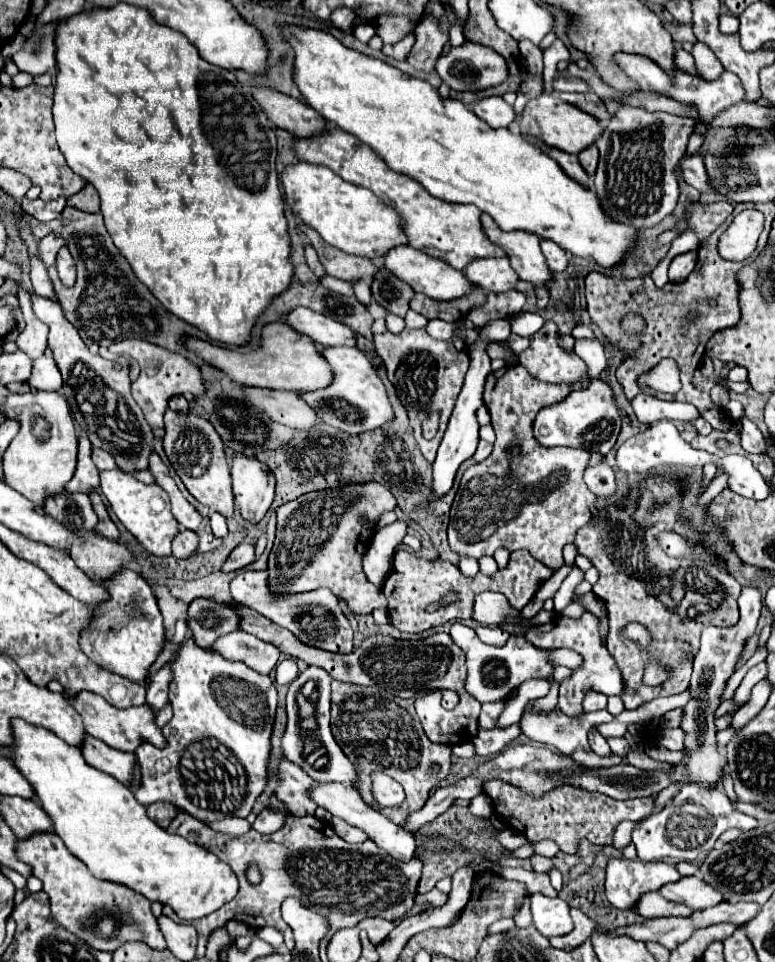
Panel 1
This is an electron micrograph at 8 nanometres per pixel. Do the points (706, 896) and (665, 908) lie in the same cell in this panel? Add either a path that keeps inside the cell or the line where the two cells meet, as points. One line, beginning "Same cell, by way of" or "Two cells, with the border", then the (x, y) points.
Two cells, with the border (659, 892), (666, 899), (669, 899), (670, 901), (675, 901), (676, 903), (682, 905), (687, 905), (688, 907), (691, 907), (695, 910)

